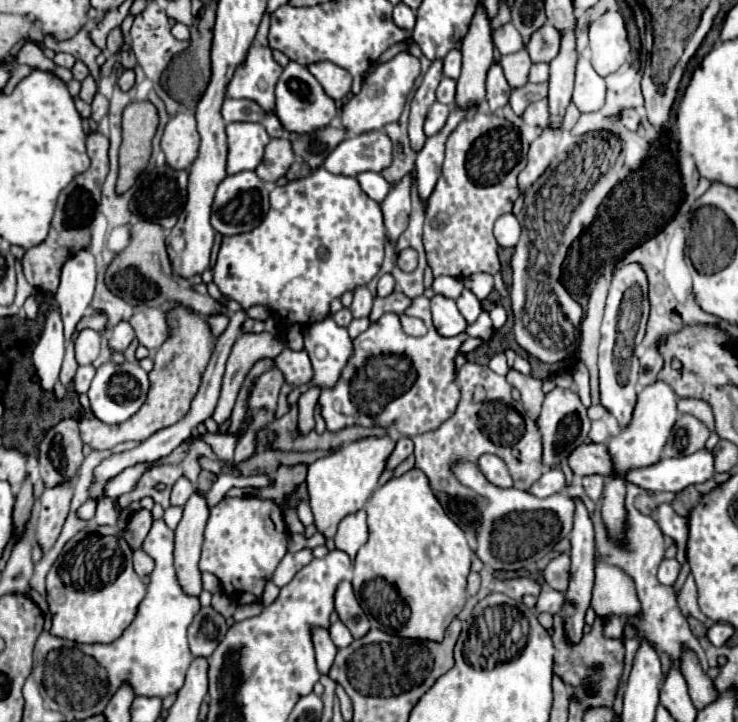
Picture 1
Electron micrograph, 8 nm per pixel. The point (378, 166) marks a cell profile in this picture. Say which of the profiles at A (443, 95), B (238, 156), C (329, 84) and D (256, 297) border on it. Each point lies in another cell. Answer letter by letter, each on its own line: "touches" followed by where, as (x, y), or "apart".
A: apart
B: apart
C: apart
D: touches (337, 173)

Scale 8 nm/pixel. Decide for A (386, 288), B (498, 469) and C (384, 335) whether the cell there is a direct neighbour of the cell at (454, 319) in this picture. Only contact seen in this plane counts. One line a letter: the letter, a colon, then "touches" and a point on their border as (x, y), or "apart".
A: apart
B: apart
C: touches (435, 326)

